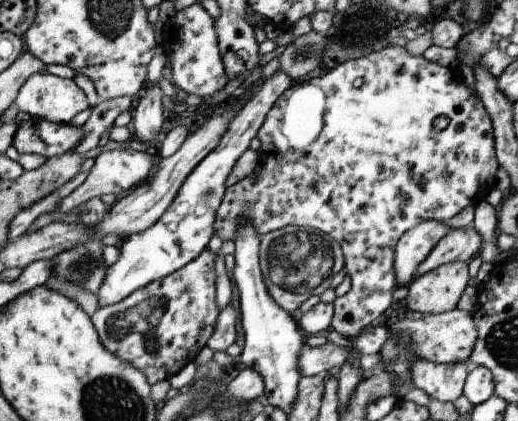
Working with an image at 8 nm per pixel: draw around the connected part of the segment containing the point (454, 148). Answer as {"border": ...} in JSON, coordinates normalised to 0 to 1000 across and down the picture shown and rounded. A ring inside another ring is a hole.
{"border":[[[757,109],[701,138],[668,145],[622,183],[602,188],[597,195],[581,192],[581,197],[566,202],[537,238],[533,254],[523,259],[512,295],[500,311],[498,330],[504,340],[498,366],[508,404],[490,406],[475,425],[436,449],[436,468],[429,480],[429,494],[423,496],[421,525],[415,534],[417,558],[429,572],[442,568],[452,577],[461,515],[465,508],[473,508],[490,525],[508,558],[569,534],[589,544],[591,553],[604,549],[635,572],[643,582],[643,615],[647,615],[643,656],[666,637],[680,665],[680,686],[674,696],[651,705],[643,717],[649,748],[641,777],[666,803],[681,800],[680,815],[687,812],[691,798],[712,777],[708,772],[716,762],[724,762],[732,748],[739,748],[759,724],[759,701],[764,701],[768,684],[763,653],[764,591],[778,558],[809,534],[813,525],[855,527],[859,520],[869,520],[900,489],[917,487],[936,475],[940,458],[959,444],[956,416],[959,416],[963,392],[956,375],[950,295],[919,219],[894,202],[876,154],[855,159],[844,150],[830,150],[815,133],[797,133],[782,112]],[[849,273],[855,273],[865,292],[859,306],[842,311],[834,292]]]}

